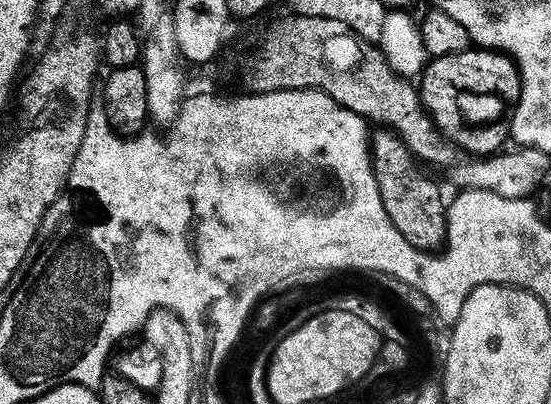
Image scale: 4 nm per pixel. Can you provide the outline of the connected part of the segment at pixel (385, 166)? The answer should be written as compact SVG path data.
M377 129L371 135L372 170L375 174L382 204L391 224L416 249L437 251L447 241L446 198L441 186L418 167L419 163L400 137L389 129Z

